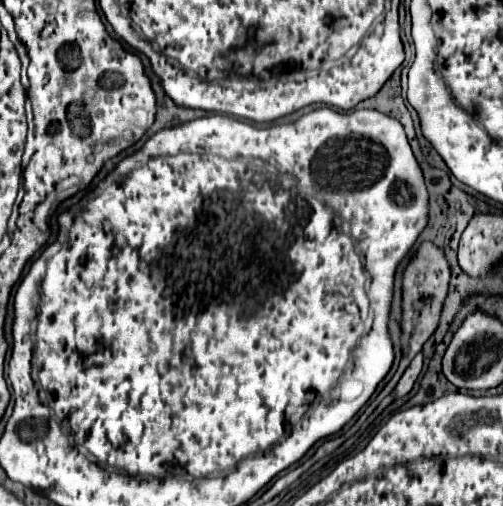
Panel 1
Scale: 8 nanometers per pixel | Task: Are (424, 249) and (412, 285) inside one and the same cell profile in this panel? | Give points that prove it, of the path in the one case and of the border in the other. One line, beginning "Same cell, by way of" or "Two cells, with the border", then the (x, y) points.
Same cell, by way of (413, 267)

